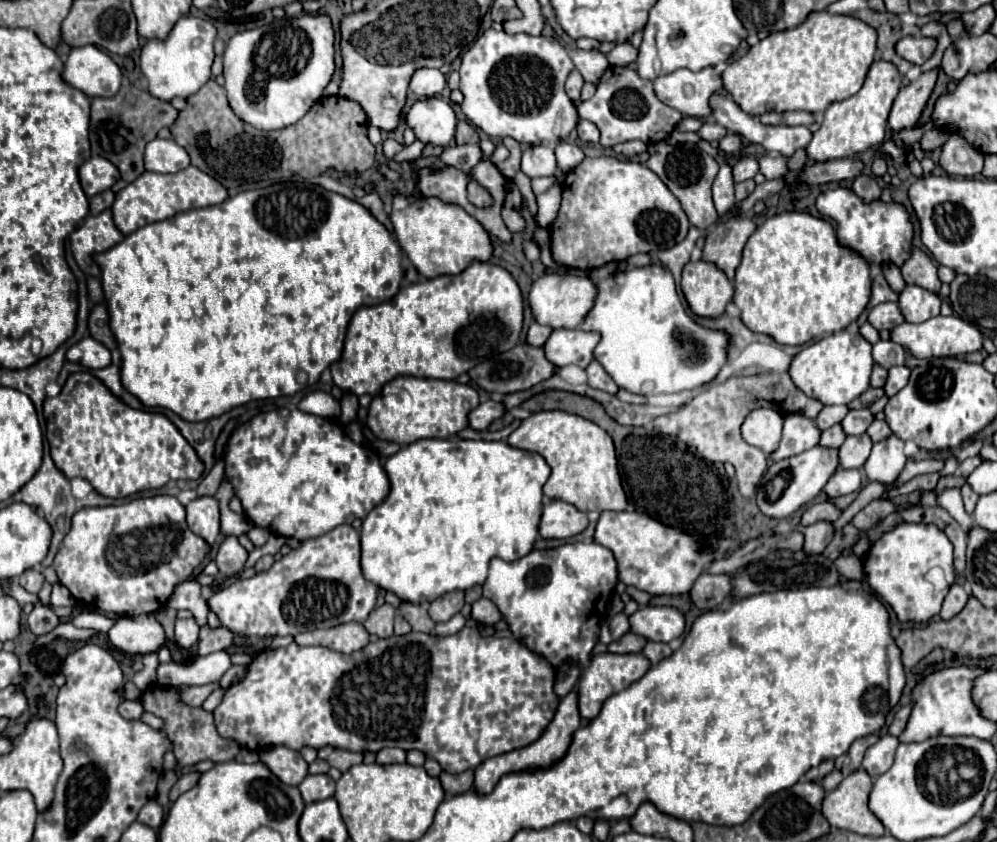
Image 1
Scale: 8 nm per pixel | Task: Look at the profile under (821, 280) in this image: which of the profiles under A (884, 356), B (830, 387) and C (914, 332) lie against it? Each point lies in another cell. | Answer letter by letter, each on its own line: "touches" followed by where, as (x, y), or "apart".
A: apart
B: touches (826, 335)
C: apart

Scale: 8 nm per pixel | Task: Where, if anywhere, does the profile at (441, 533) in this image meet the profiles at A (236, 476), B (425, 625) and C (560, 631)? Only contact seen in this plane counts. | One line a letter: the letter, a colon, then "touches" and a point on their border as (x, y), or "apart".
A: touches (387, 493)
B: touches (414, 603)
C: touches (503, 560)

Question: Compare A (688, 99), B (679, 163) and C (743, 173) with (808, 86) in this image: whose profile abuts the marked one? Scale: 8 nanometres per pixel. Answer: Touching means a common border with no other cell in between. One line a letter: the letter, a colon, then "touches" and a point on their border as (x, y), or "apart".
A: touches (723, 84)
B: apart
C: apart

